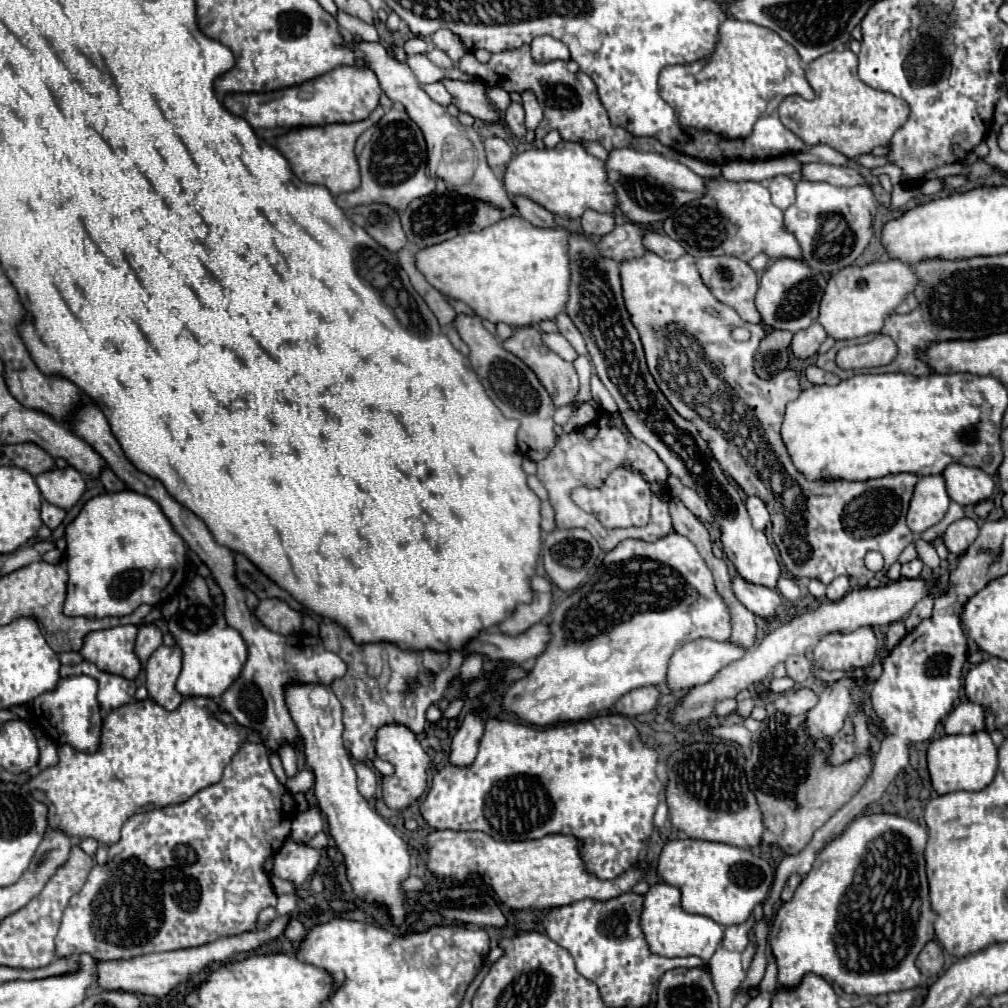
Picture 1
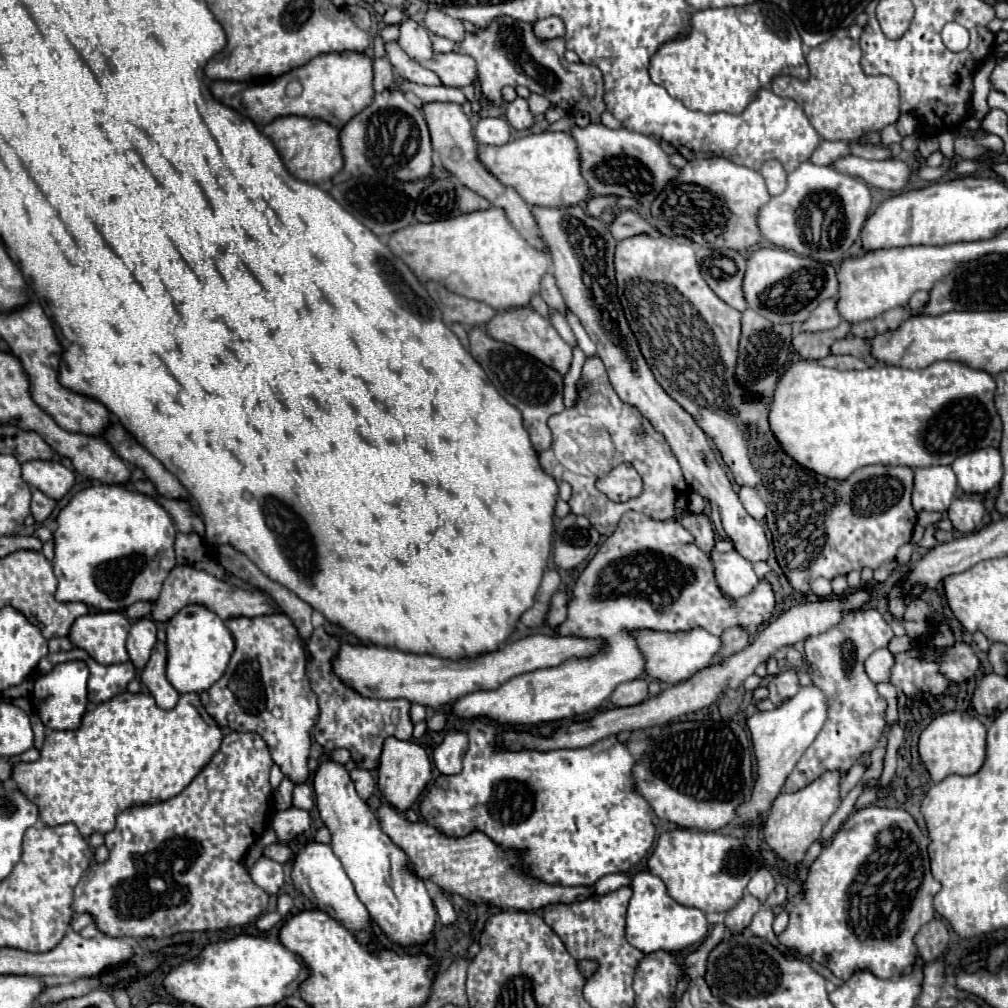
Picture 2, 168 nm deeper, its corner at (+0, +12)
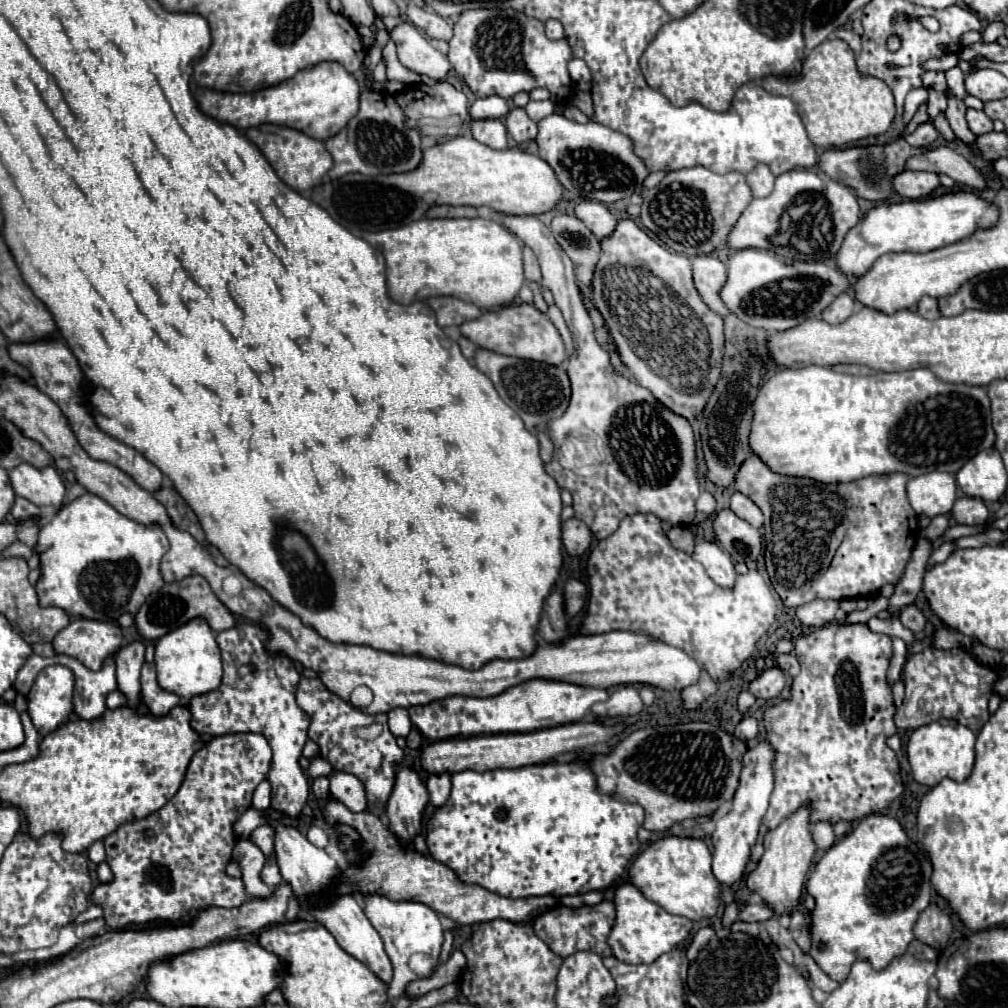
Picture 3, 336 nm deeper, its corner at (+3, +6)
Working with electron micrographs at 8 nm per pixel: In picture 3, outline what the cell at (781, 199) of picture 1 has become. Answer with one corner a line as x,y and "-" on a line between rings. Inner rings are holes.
761,164
757,166
753,172
747,174
747,182
753,190
753,196
755,198
763,198
763,196
769,196
773,192
773,184
775,184
775,176
771,174
769,166

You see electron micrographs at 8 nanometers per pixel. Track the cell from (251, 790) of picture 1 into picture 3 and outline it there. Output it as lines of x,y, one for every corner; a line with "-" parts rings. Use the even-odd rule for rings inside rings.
225,734
225,736
217,736
213,740
209,740
209,744
205,744
191,760
185,780
179,788
179,792
157,812
141,818
141,820
133,820
133,822
125,822
121,824
113,834
109,834
103,842
105,842
105,852
107,852
107,864
111,866
113,872
113,880
111,882
101,882
91,894
89,894
89,902
103,908
103,918
107,922
109,930
125,930
127,926
147,926
147,924
161,924
161,922
179,922
187,916
191,916
193,912
199,912
201,908
207,906
217,906
217,908
239,908
243,902
249,900
247,892
245,892
245,884
237,878
229,878
225,874
225,866
231,860
231,852
235,846
235,832
233,832
233,814
239,818
241,808
243,806
251,806
251,804
239,804
239,802
253,802
253,792
257,788
259,782
263,782
269,774
269,766
271,766
271,748
267,744
267,740
261,734

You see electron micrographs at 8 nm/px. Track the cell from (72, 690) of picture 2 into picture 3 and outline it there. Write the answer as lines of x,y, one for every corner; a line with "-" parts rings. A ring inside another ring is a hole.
47,666
27,694
29,716
41,736
57,730
73,712
75,676
67,666

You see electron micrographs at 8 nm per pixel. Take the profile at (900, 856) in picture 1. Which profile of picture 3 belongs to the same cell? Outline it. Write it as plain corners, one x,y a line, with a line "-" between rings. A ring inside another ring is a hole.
871,814
821,856
805,882
805,890
815,898
809,928
809,954
829,978
835,982
845,982
849,968
857,960
867,960
875,970
883,970
893,958
905,954
907,946
913,942
913,926
931,902
931,862
927,854
907,838
895,818

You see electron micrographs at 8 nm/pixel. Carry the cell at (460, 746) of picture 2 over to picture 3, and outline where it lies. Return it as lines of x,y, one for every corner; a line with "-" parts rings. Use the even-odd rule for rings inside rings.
451,772
431,774
427,778
427,790
429,790
431,802
435,806
443,806
449,800
449,792
451,792

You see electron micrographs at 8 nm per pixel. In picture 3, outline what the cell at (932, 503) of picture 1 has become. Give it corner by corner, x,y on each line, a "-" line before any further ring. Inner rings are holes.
929,472
911,478
907,484
907,496
917,514
929,518
947,514
957,499
955,476
947,472

